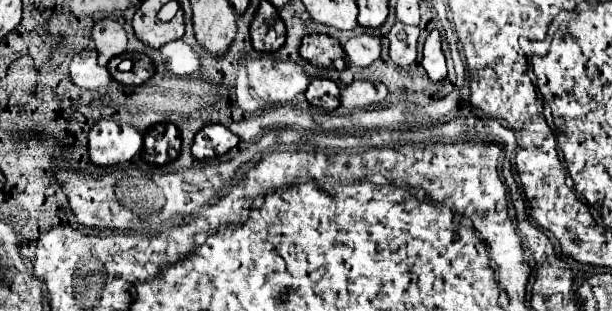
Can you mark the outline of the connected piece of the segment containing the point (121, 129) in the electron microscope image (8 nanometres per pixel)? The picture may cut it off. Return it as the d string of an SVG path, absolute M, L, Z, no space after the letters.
M99 120L89 132L89 158L95 166L115 166L133 160L143 148L143 136L133 126Z

